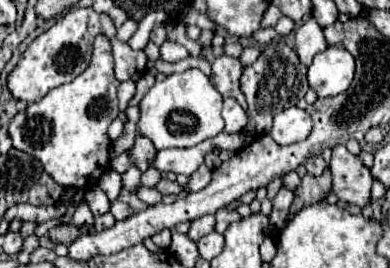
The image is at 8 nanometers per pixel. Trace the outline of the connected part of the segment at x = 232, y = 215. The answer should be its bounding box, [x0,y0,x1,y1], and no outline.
[216,208,242,232]

